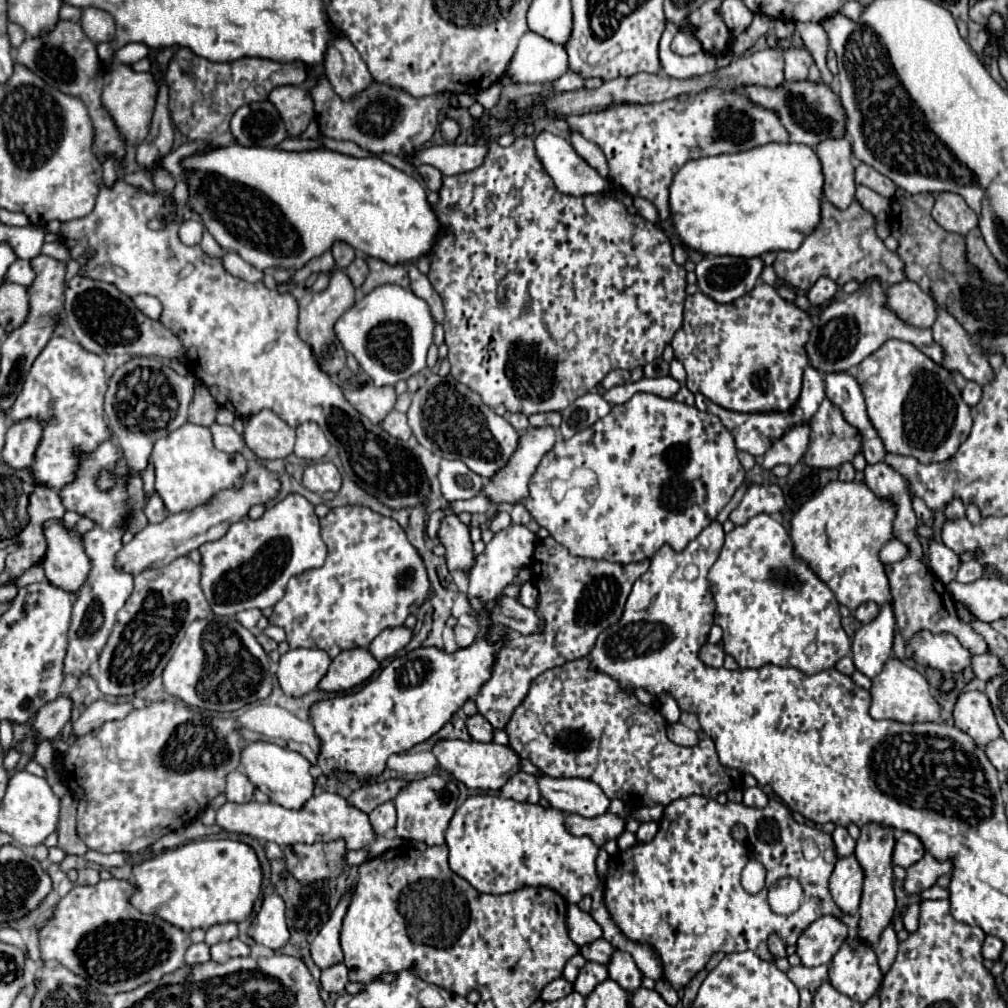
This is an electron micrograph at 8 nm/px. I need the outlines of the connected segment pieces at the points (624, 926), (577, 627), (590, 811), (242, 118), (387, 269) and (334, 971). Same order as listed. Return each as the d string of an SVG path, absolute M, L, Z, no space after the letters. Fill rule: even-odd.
M693 795L687 799L677 799L669 803L663 811L663 817L659 821L659 831L651 843L637 843L635 847L615 853L609 859L609 871L605 877L605 907L615 921L615 925L621 929L621 933L637 943L651 945L663 963L663 977L679 989L685 987L701 969L705 969L707 961L713 953L737 953L737 951L753 951L757 957L765 961L775 961L775 957L767 949L767 937L771 933L777 933L785 945L795 945L799 935L819 917L823 915L835 915L843 919L849 929L855 933L859 917L857 915L843 915L839 907L835 907L831 893L827 891L827 879L831 877L831 871L837 863L835 845L831 835L823 833L821 829L801 825L793 819L791 811L775 801L769 799L767 807L747 807L743 803L717 803L715 799L707 799L701 795ZM737 823L743 823L747 829L745 841L733 839L733 827ZM803 839L813 839L817 847L821 849L821 855L815 861L807 861L801 853ZM749 859L757 859L765 871L765 887L751 895L741 887L741 871L747 865ZM781 877L795 877L805 891L805 899L801 907L791 915L777 915L771 911L767 903L767 891L769 887L781 879Z
M541 539L537 543L531 563L531 579L539 589L535 613L543 621L543 631L531 635L511 631L509 641L495 659L491 679L475 697L477 711L493 725L493 729L505 729L515 707L519 707L529 693L529 685L535 677L551 667L589 655L597 635L619 621L633 581L639 579L647 567L649 559L621 565L571 555L555 539Z
M537 777L541 795L551 807L565 813L579 813L583 817L597 817L609 809L609 799L603 795L597 783L579 777Z
M269 101L239 107L231 119L231 133L239 143L261 147L275 147L289 137L283 119Z
M367 257L367 265L369 265L369 275L367 275L365 283L361 285L363 293L371 293L375 287L385 285L385 283L401 285L403 289L409 287L409 277L407 277L407 271L401 263L389 265L389 263L383 263L381 259Z
M337 963L321 971L321 987L327 993L343 993L345 983L347 983L347 967L343 963Z

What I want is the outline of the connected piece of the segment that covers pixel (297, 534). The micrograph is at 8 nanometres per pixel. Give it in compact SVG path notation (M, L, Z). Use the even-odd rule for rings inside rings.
M291 493L285 499L269 505L259 519L243 517L233 523L227 533L217 539L203 543L201 553L201 589L209 607L215 615L235 615L245 609L265 609L273 607L285 593L285 585L293 575L299 575L307 569L319 569L325 563L327 547L319 535L319 519L313 511L313 505L299 493Z

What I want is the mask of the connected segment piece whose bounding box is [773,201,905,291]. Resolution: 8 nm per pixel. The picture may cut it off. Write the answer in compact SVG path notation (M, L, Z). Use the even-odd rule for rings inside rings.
M821 201L821 221L817 229L803 241L797 251L779 251L773 269L777 277L785 281L785 285L799 291L809 291L813 283L823 275L835 279L839 287L851 279L861 283L877 279L883 285L891 285L905 277L903 261L875 235L873 215L867 213L857 201L853 201L845 211L827 201Z

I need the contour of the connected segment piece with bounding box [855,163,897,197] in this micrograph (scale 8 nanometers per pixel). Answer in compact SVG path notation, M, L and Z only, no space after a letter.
M863 163L855 169L855 183L873 189L881 197L893 197L897 191L897 185L891 179L887 179L885 175L877 173L873 167L867 167Z

